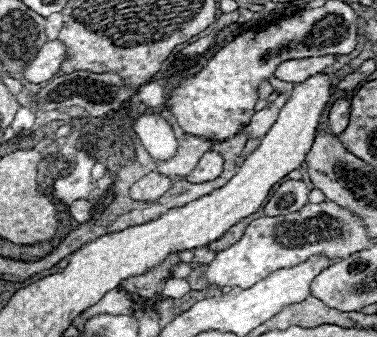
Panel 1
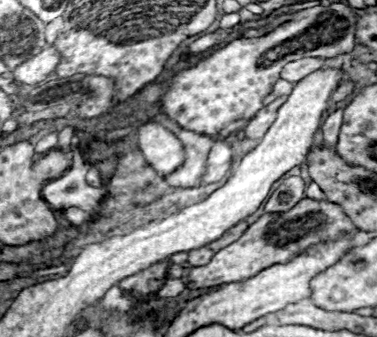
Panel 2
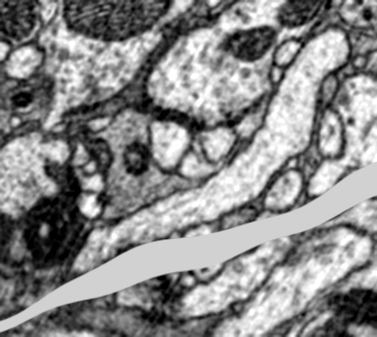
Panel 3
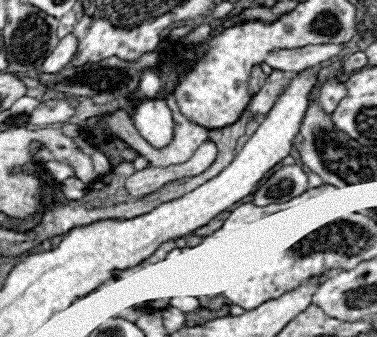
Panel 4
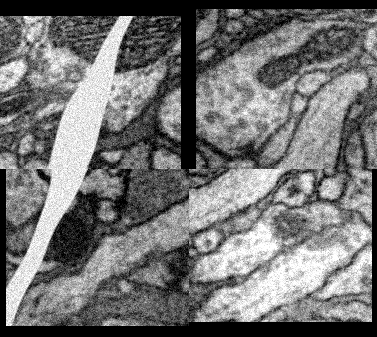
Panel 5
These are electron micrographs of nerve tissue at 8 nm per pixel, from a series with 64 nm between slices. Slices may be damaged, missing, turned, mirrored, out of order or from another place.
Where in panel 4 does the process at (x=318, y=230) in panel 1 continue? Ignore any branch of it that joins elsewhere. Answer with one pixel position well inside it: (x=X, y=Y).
(x=338, y=237)

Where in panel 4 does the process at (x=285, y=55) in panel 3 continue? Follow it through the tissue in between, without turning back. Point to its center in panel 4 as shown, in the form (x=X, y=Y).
(x=310, y=56)

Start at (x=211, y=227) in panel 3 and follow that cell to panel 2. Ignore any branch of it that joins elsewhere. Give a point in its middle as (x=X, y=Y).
(x=200, y=256)

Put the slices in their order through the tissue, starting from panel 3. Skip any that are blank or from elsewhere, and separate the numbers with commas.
3, 5, 2, 1, 4

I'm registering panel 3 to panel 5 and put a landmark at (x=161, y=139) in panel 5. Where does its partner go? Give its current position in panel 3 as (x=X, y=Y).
(x=153, y=105)

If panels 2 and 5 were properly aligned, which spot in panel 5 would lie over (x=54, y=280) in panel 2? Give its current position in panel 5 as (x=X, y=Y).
(x=64, y=273)

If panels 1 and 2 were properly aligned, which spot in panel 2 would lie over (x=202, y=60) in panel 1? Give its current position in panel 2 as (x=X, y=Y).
(x=207, y=59)

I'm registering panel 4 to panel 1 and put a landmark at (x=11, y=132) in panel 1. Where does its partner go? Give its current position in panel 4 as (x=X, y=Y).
(x=8, y=114)

